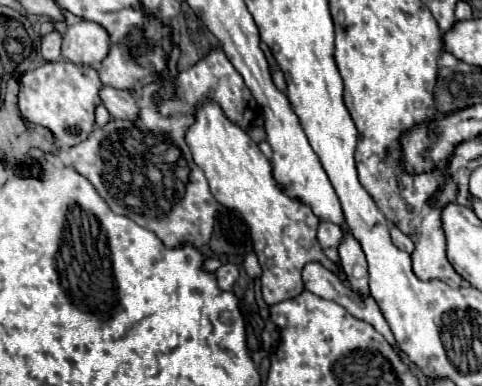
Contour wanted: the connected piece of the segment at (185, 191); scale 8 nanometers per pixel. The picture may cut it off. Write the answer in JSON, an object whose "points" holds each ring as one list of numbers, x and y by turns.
{"points":[[223,49,211,51,203,61,181,71,173,99,143,107,137,121,109,121,103,129,95,129,87,141,71,149,61,149,59,159,65,167,73,167,89,179,111,211,127,215,141,227,153,231,165,247,193,245,201,249,213,233,217,201,209,193,207,179,201,175,203,171,191,157,185,131,193,123,197,105,207,99,215,99,239,127,251,127,257,103]]}

